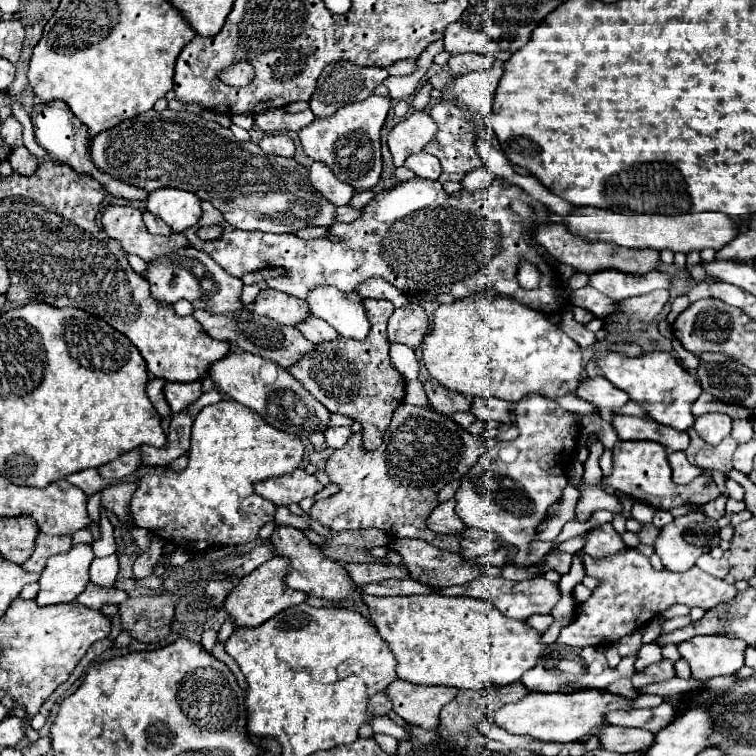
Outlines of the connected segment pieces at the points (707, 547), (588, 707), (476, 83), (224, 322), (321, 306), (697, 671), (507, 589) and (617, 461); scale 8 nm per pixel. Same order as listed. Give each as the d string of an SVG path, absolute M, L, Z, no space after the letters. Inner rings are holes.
M689 513L685 517L677 517L673 523L665 525L655 541L655 553L661 557L665 569L669 571L687 571L695 565L697 557L709 553L719 545L719 525L715 519L705 517L701 513Z
M581 689L575 693L529 693L517 703L495 709L489 719L511 735L529 735L539 741L571 743L583 739L593 729L601 727L601 717L607 711L653 708L663 702L657 695L641 695L639 699L625 699L601 689Z
M497 61L489 69L457 77L453 81L455 103L477 113L481 119L487 119L491 115L491 101L501 75L503 75L503 63Z
M239 309L239 311L231 311L231 313L219 313L219 315L207 313L207 311L195 311L193 317L203 325L205 333L209 337L213 337L217 341L233 343L241 351L261 355L285 369L313 349L313 343L305 341L305 337L301 337L301 333L295 327L281 325L269 317L259 317L251 309Z
M315 287L307 295L311 315L327 321L339 335L365 339L369 335L369 319L357 293L343 293L337 287Z
M703 635L683 641L677 649L689 663L693 679L705 681L717 675L731 675L741 669L745 641L725 635Z
M481 575L479 579L471 581L469 585L457 585L443 587L441 589L443 595L455 595L455 597L481 597L491 601L505 617L509 619L519 619L519 621L527 621L529 615L533 613L551 613L551 609L557 605L559 601L559 589L555 583L537 577L537 579L525 579L525 581L507 581L501 577L491 577L491 575Z
M617 441L613 447L613 469L609 475L603 477L603 485L613 487L639 503L651 505L655 509L673 509L681 505L705 505L721 495L713 477L703 473L686 486L675 485L671 479L671 467L667 461L667 451L663 445L653 441Z

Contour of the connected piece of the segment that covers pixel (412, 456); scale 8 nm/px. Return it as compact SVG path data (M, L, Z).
M401 403L393 413L381 447L373 453L365 453L361 443L361 433L353 433L349 441L331 455L325 473L341 491L329 499L317 501L309 517L331 531L375 527L391 539L423 539L437 549L459 553L461 539L457 535L433 533L427 529L427 517L439 503L437 493L449 481L461 479L485 449L491 447L489 441L483 435L465 433L465 429L437 411Z

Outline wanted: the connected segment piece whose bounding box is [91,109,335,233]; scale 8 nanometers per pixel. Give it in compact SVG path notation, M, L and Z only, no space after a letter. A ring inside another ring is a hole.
M147 111L133 119L121 121L109 131L93 137L91 143L91 159L93 163L109 173L115 179L137 185L145 191L155 191L163 187L175 187L183 191L195 193L201 201L213 203L225 217L229 225L235 229L247 231L267 231L267 233L295 233L307 225L331 227L335 205L329 205L325 197L321 197L313 185L309 185L309 171L297 163L295 159L283 159L275 155L267 155L259 145L251 141L237 141L235 135L213 121L205 121L201 115L193 115L189 111Z

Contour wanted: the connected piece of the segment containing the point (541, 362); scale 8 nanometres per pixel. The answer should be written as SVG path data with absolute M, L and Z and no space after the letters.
M469 297L453 305L439 305L433 315L433 329L423 343L423 363L429 375L445 389L469 395L469 397L499 397L505 401L521 401L527 393L545 393L553 397L561 407L581 413L591 419L600 418L593 413L594 406L577 399L573 389L583 373L583 353L579 345L567 337L555 323L543 313L529 309L517 301L505 297Z

